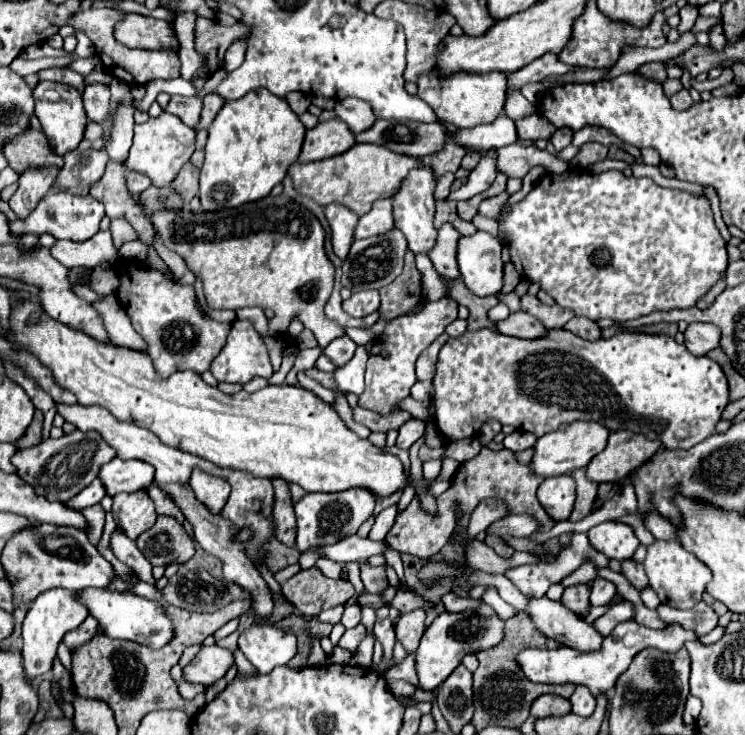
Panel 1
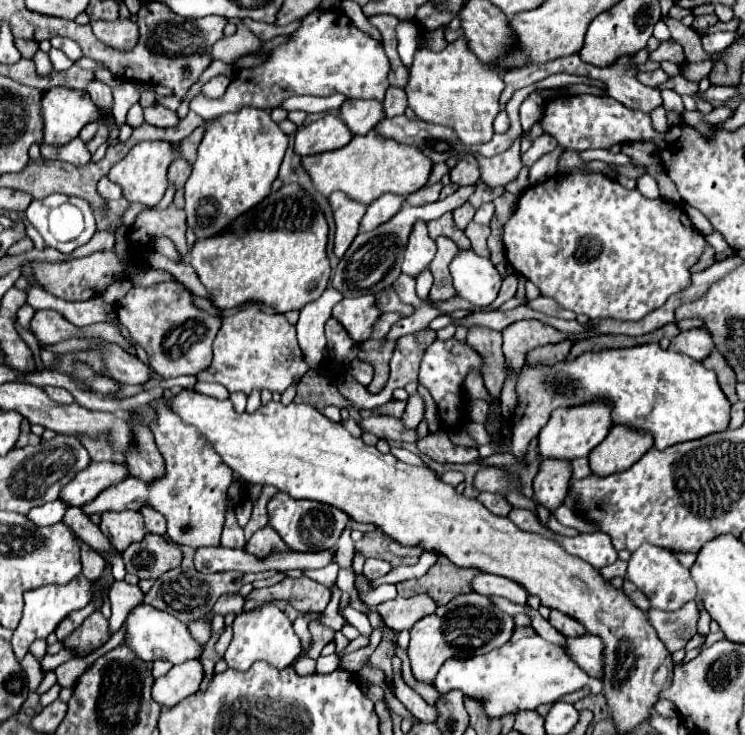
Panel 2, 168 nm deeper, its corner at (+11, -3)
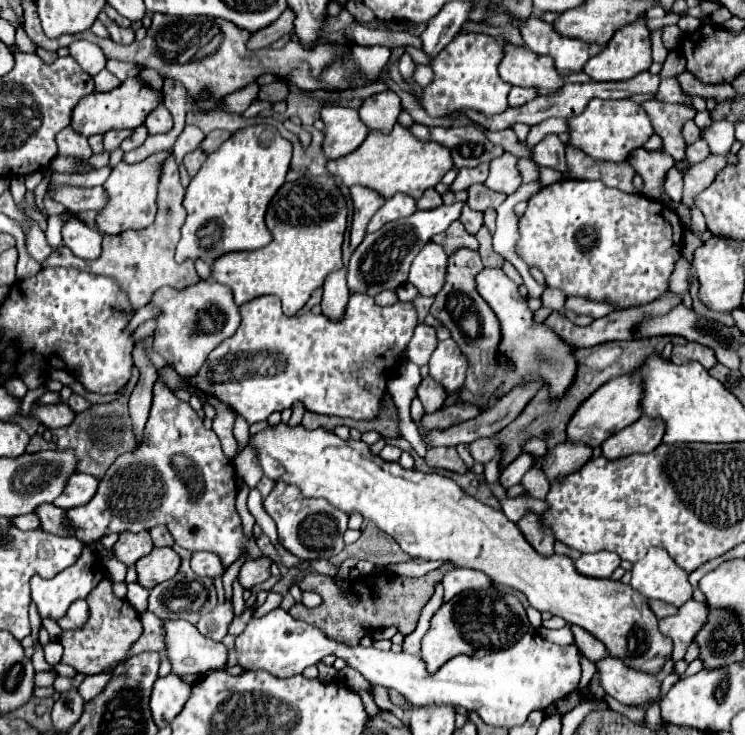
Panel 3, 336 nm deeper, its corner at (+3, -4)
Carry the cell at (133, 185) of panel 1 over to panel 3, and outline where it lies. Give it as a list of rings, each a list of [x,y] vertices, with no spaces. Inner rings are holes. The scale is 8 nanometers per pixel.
[[[102,186],[94,188],[58,188],[48,190],[48,196],[52,196],[56,202],[64,204],[70,212],[82,212],[82,210],[102,210],[108,204],[108,192]]]

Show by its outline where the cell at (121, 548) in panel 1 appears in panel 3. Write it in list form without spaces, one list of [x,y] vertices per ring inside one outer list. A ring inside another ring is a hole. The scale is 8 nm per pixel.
[[[42,504],[36,514],[40,516],[40,522],[46,532],[52,532],[56,536],[74,536],[76,534],[76,528],[70,526],[68,522],[68,516],[66,516],[66,510],[64,508],[58,508],[54,504]]]

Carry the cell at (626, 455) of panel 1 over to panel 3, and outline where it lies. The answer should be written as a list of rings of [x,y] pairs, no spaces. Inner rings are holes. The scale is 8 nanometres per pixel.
[[[640,416],[634,424],[612,434],[600,446],[602,456],[608,460],[618,460],[630,454],[648,454],[662,442],[662,436],[664,436],[662,420]]]

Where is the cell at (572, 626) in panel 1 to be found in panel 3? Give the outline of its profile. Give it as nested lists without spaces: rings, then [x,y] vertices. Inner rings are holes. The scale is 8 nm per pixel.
[[[606,654],[602,660],[598,660],[596,672],[600,674],[600,686],[606,690],[606,694],[620,704],[642,704],[658,698],[660,694],[660,680],[656,676],[636,672],[624,666],[624,662],[616,656]]]

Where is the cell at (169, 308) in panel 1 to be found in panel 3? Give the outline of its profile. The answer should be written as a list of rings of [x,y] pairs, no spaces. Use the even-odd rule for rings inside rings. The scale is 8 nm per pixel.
[[[200,280],[198,284],[192,284],[184,290],[164,286],[154,292],[150,304],[160,310],[154,318],[156,330],[152,336],[152,348],[162,354],[166,364],[172,366],[184,378],[196,376],[196,372],[202,368],[216,344],[232,336],[232,332],[236,332],[240,324],[240,314],[238,306],[232,300],[232,290],[228,286],[216,282],[212,284],[208,280]]]

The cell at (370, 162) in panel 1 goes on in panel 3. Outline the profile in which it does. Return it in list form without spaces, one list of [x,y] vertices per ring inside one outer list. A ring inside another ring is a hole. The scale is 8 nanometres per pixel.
[[[396,124],[390,134],[368,132],[366,140],[352,152],[336,160],[328,160],[326,170],[340,178],[346,186],[364,186],[378,192],[382,198],[390,198],[398,192],[412,196],[418,200],[426,188],[434,188],[442,176],[452,168],[452,158],[448,156],[448,148],[436,142],[420,142],[416,140],[408,128]]]

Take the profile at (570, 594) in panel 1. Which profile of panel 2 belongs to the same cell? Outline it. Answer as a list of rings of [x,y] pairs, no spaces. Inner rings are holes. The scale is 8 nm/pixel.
[[[552,611],[548,621],[550,621],[550,623],[552,623],[552,627],[554,627],[558,633],[562,633],[564,637],[584,635],[584,633],[586,633],[586,631],[584,631],[584,627],[582,627],[576,619],[572,619],[572,617],[568,617],[568,615],[560,613],[560,611]]]

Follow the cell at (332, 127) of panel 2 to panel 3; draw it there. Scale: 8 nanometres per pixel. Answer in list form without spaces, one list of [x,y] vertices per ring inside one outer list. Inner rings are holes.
[[[326,104],[322,110],[324,142],[322,152],[326,158],[340,158],[354,152],[366,138],[368,128],[360,122],[354,108]]]

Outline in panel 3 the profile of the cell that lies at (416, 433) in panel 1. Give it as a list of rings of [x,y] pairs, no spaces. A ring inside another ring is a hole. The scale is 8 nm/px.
[[[430,376],[424,378],[418,386],[418,398],[424,404],[426,414],[432,414],[432,412],[440,410],[446,396],[448,396],[448,392],[444,392],[444,388],[440,388],[440,384],[436,384]]]

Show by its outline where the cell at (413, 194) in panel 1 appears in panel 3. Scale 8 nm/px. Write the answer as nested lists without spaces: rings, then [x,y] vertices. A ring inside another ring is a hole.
[[[426,242],[410,266],[410,282],[422,296],[434,296],[444,286],[446,252],[436,242]]]

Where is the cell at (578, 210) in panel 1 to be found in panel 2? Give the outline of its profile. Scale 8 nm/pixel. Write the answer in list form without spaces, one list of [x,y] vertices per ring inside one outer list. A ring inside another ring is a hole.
[[[558,173],[544,183],[528,187],[518,199],[518,209],[516,209],[514,217],[506,223],[504,245],[506,245],[504,251],[506,251],[508,263],[518,273],[522,273],[528,281],[532,281],[540,289],[542,295],[556,299],[564,309],[572,309],[574,313],[588,315],[590,319],[612,317],[612,319],[624,319],[624,321],[638,321],[638,319],[646,317],[650,311],[662,307],[670,295],[688,287],[690,285],[690,267],[698,261],[704,247],[708,247],[702,233],[692,225],[688,215],[678,205],[674,205],[674,203],[668,205],[662,199],[646,199],[638,189],[630,191],[630,189],[622,187],[618,181],[612,181],[604,175],[582,175],[582,173]]]

